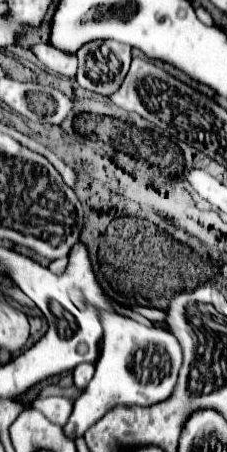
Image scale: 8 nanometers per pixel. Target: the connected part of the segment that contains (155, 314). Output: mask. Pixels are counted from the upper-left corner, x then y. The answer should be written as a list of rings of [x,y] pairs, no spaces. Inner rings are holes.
[[[132,307],[132,309],[138,311],[138,313],[142,313],[144,317],[148,317],[148,319],[154,321],[154,323],[162,323],[164,317],[166,317],[166,313],[160,311],[160,309],[148,309],[148,307]]]

